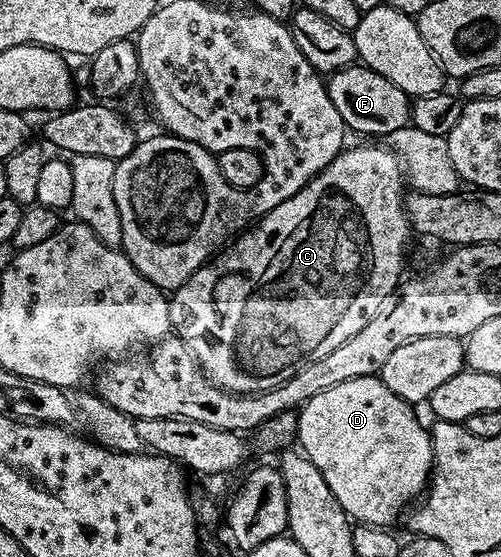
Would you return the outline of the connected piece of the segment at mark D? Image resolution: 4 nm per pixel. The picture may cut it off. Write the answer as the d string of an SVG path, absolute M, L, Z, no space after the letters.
M378 376L340 382L340 386L320 390L316 398L302 405L298 412L297 443L302 443L301 451L314 463L316 470L324 474L328 490L332 490L336 502L340 502L351 521L389 529L394 526L390 524L397 522L398 515L407 511L406 503L413 496L423 495L434 466L434 441L427 425L425 428L414 412L417 411L411 404L392 394Z

